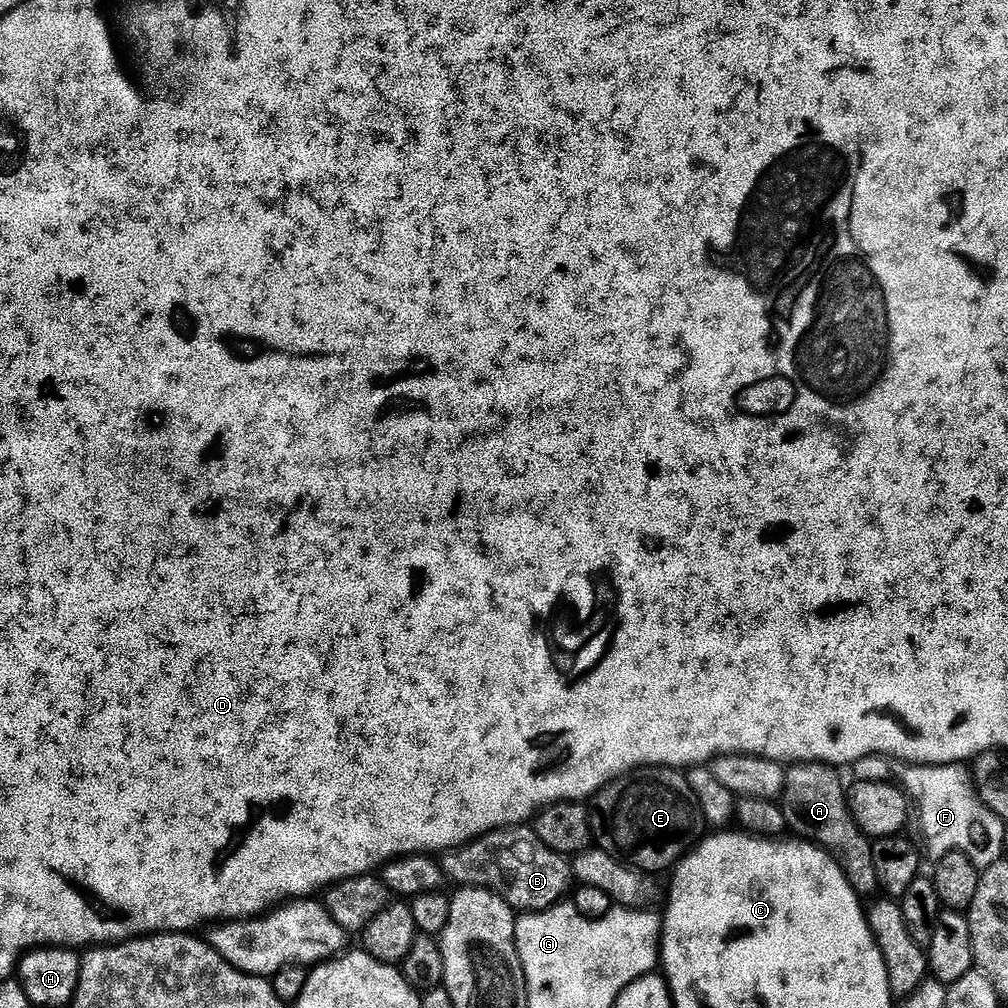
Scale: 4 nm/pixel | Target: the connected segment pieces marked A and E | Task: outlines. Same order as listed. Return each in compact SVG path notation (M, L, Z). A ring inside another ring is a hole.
M800 762L787 769L784 777L784 794L782 807L784 816L788 819L789 829L797 832L799 839L804 842L811 842L817 848L824 849L829 856L835 860L836 865L842 869L844 876L856 889L857 893L876 892L876 871L872 861L872 844L869 837L861 832L860 827L852 819L852 813L848 810L848 798L846 795L846 784L840 781L840 776L835 767L824 762Z
M659 766L637 770L627 778L600 789L598 800L601 800L599 851L616 856L619 852L617 840L620 843L619 855L629 868L637 872L661 874L675 869L706 835L706 821L696 803L696 795L692 793L687 775L680 770Z

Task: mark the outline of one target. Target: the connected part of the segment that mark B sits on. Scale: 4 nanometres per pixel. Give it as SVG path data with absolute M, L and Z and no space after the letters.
M509 826L487 832L483 838L463 845L459 850L449 851L443 857L442 867L449 881L457 880L460 886L489 888L520 914L545 912L561 903L574 884L571 863L547 848L528 826Z

